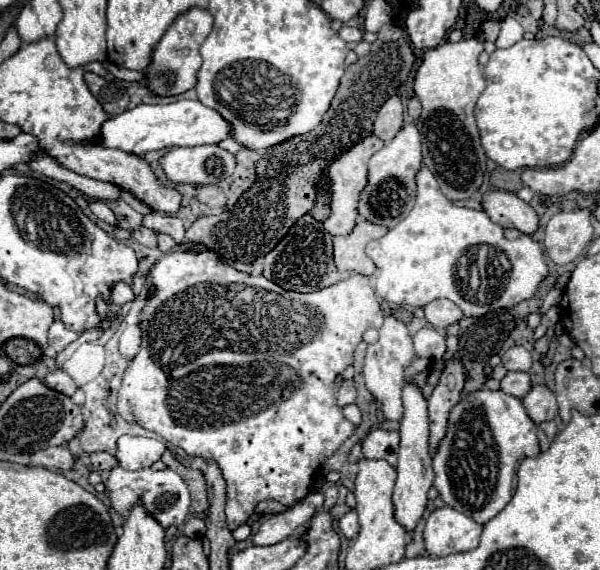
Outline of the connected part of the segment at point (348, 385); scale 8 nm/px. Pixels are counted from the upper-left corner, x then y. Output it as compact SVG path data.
M342 381L338 393L336 393L336 399L338 399L338 407L346 407L350 403L354 403L356 399L356 387L354 387L354 381Z

